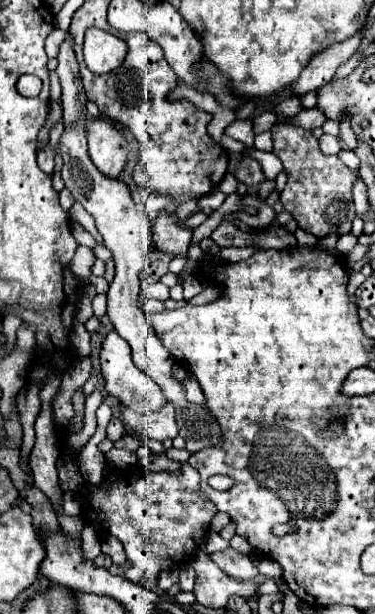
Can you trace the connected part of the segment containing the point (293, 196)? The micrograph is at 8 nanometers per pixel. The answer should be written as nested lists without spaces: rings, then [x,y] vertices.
[[[278,115],[278,123],[272,127],[272,153],[282,161],[288,175],[286,187],[280,193],[280,203],[284,211],[292,213],[296,225],[322,239],[326,235],[350,233],[352,221],[356,217],[352,203],[352,187],[356,183],[356,173],[350,171],[336,155],[324,155],[318,147],[318,139],[312,131],[288,123],[288,115]]]

